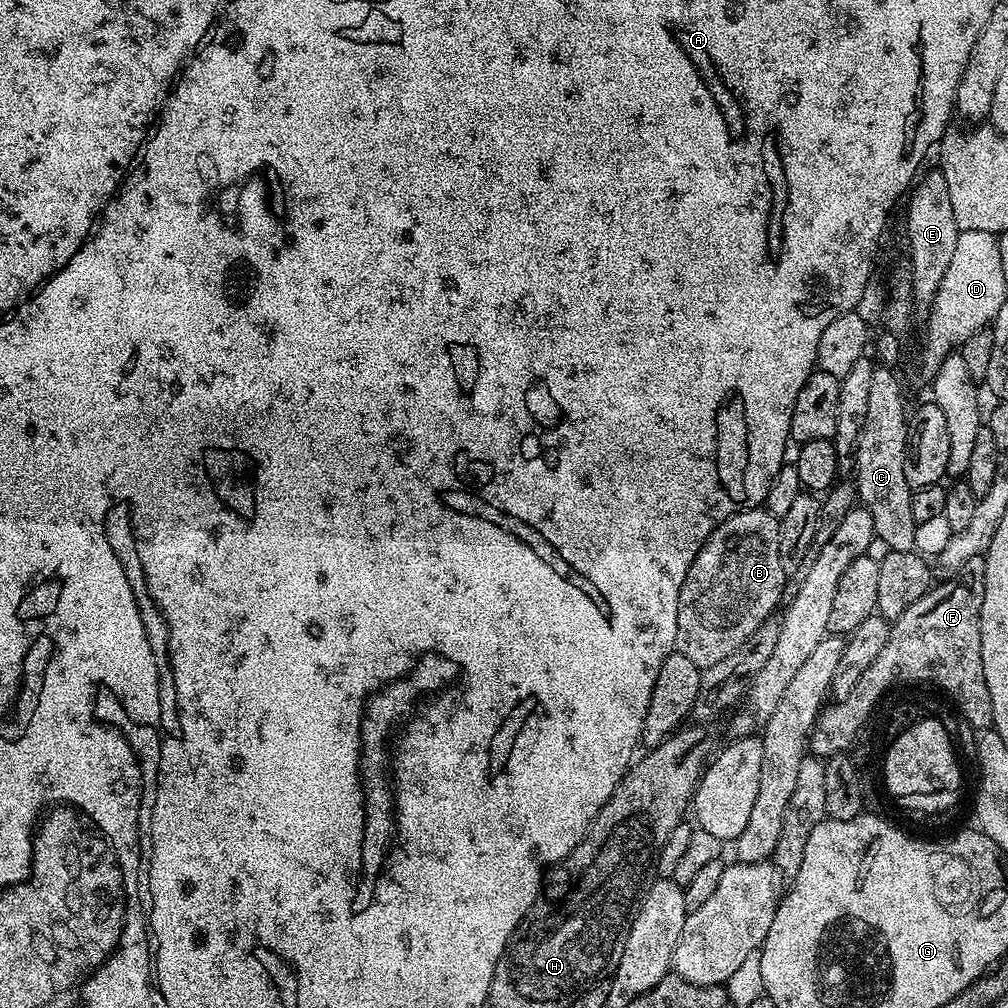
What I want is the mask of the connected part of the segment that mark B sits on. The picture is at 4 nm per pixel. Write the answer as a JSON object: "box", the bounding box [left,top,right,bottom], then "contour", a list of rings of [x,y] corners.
{"box":[675,507,786,669],"contour":[[[763,507],[745,508],[726,518],[706,538],[698,550],[690,570],[686,570],[686,582],[678,594],[678,630],[675,651],[686,654],[694,666],[706,669],[726,658],[735,648],[740,648],[754,630],[773,619],[776,607],[781,607],[786,573],[780,557],[780,521]]]}

